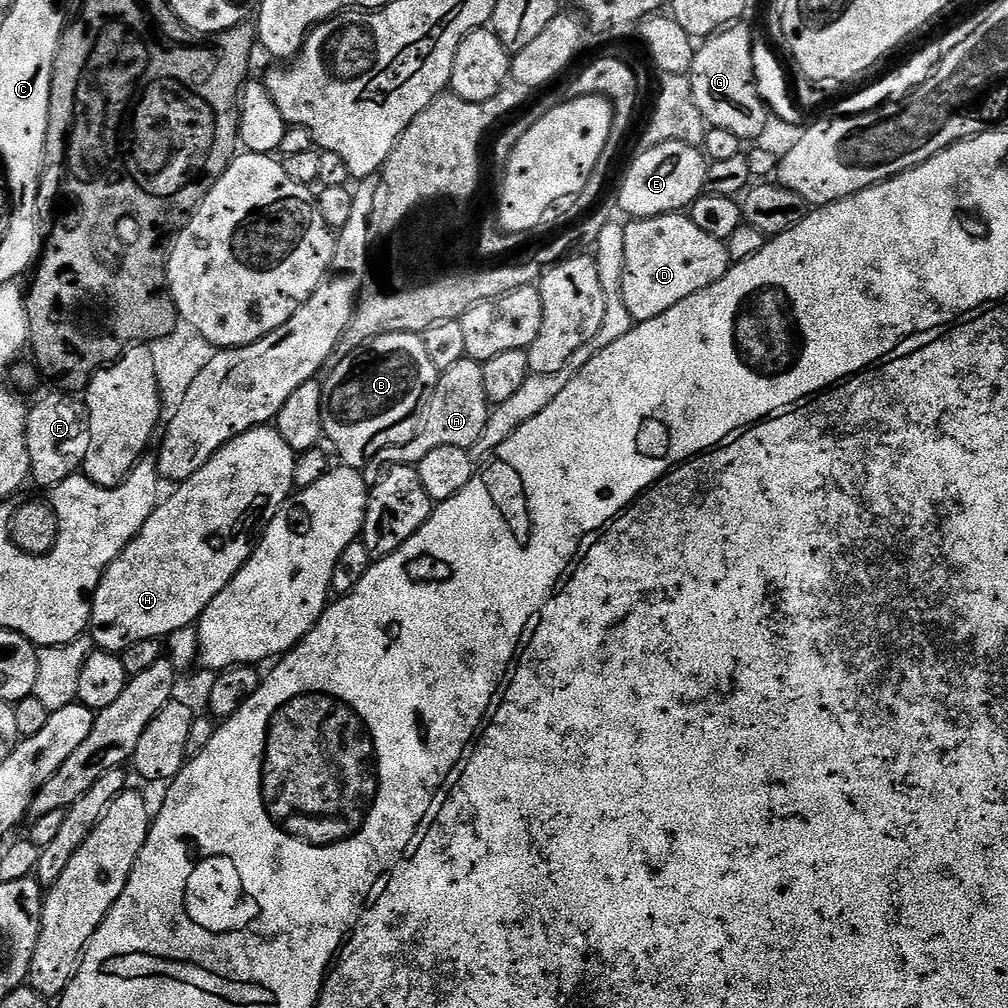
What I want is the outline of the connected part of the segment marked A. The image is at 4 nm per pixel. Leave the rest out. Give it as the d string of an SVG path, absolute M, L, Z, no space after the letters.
M465 358L462 362L454 362L450 370L440 373L440 380L426 404L428 417L424 420L424 428L417 431L416 435L407 444L398 444L394 448L383 448L376 455L375 463L383 466L397 464L417 465L430 450L438 450L438 446L458 446L470 449L474 442L478 442L482 430L486 430L486 422L490 405L486 398L486 389L482 383L483 364L476 360Z

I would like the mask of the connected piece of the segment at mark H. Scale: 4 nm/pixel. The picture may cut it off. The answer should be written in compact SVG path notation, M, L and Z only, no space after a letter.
M275 427L251 428L249 432L243 432L230 442L226 442L226 446L219 448L208 459L206 466L202 466L202 470L198 470L189 480L185 480L179 485L177 493L173 494L167 503L156 506L156 509L150 514L150 518L146 518L146 526L142 526L142 530L129 542L126 550L122 550L122 554L118 554L118 558L114 558L114 562L110 562L110 566L104 571L94 590L90 621L90 639L93 645L101 652L119 654L125 652L130 646L134 646L134 642L160 640L174 634L174 630L193 627L199 621L200 615L206 610L206 606L210 606L210 602L214 602L214 598L218 598L218 594L222 594L222 590L226 590L226 586L236 577L238 570L242 570L242 566L252 557L254 541L261 529L267 525L268 521L275 518L280 507L293 495L294 462L297 455L298 453L294 449L286 446L282 434L277 432Z

